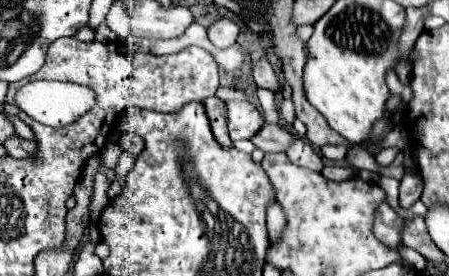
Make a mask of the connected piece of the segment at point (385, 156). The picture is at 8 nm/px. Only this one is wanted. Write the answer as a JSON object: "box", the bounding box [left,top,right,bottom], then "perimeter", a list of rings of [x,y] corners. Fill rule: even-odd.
{"box":[376,146,400,166],"perimeter":[[[390,146],[390,148],[384,148],[384,150],[380,150],[380,154],[376,156],[376,162],[380,164],[380,166],[388,166],[394,158],[396,158],[396,154],[400,152],[400,148],[396,148],[396,146]]]}

